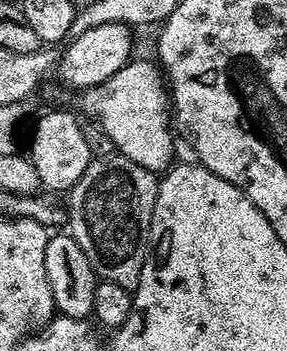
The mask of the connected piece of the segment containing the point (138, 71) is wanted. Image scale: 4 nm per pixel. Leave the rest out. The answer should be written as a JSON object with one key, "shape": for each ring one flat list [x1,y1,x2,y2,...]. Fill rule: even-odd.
{"shape":[[132,59,120,71,110,76,102,84,93,85,85,90,79,97,81,107,90,111,97,124,104,127,105,133,113,141,115,150,126,158,142,165,155,173,163,172,169,168,173,160,174,133,170,131,172,125,172,105,163,70,153,61]]}

